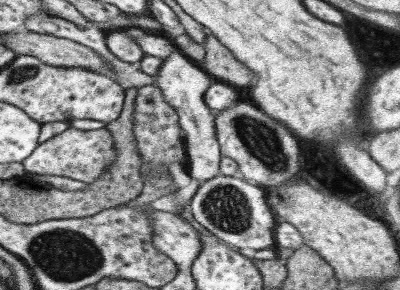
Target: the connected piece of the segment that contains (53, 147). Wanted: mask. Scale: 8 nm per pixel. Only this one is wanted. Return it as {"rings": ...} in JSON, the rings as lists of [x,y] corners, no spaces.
{"rings":[[[70,126],[62,133],[39,144],[33,153],[23,160],[23,165],[25,172],[64,176],[88,183],[105,174],[105,168],[117,159],[115,154],[117,154],[115,140],[108,127],[82,131]]]}

